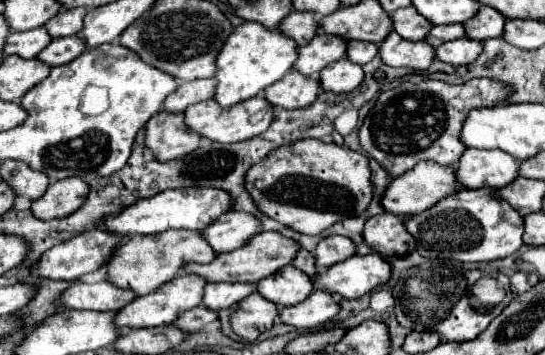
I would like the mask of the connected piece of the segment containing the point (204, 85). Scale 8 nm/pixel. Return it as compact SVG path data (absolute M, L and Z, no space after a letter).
M215 78L181 82L179 88L173 94L169 94L163 108L169 112L185 112L187 106L173 106L173 104L197 104L203 100L211 100L213 94L215 94Z

